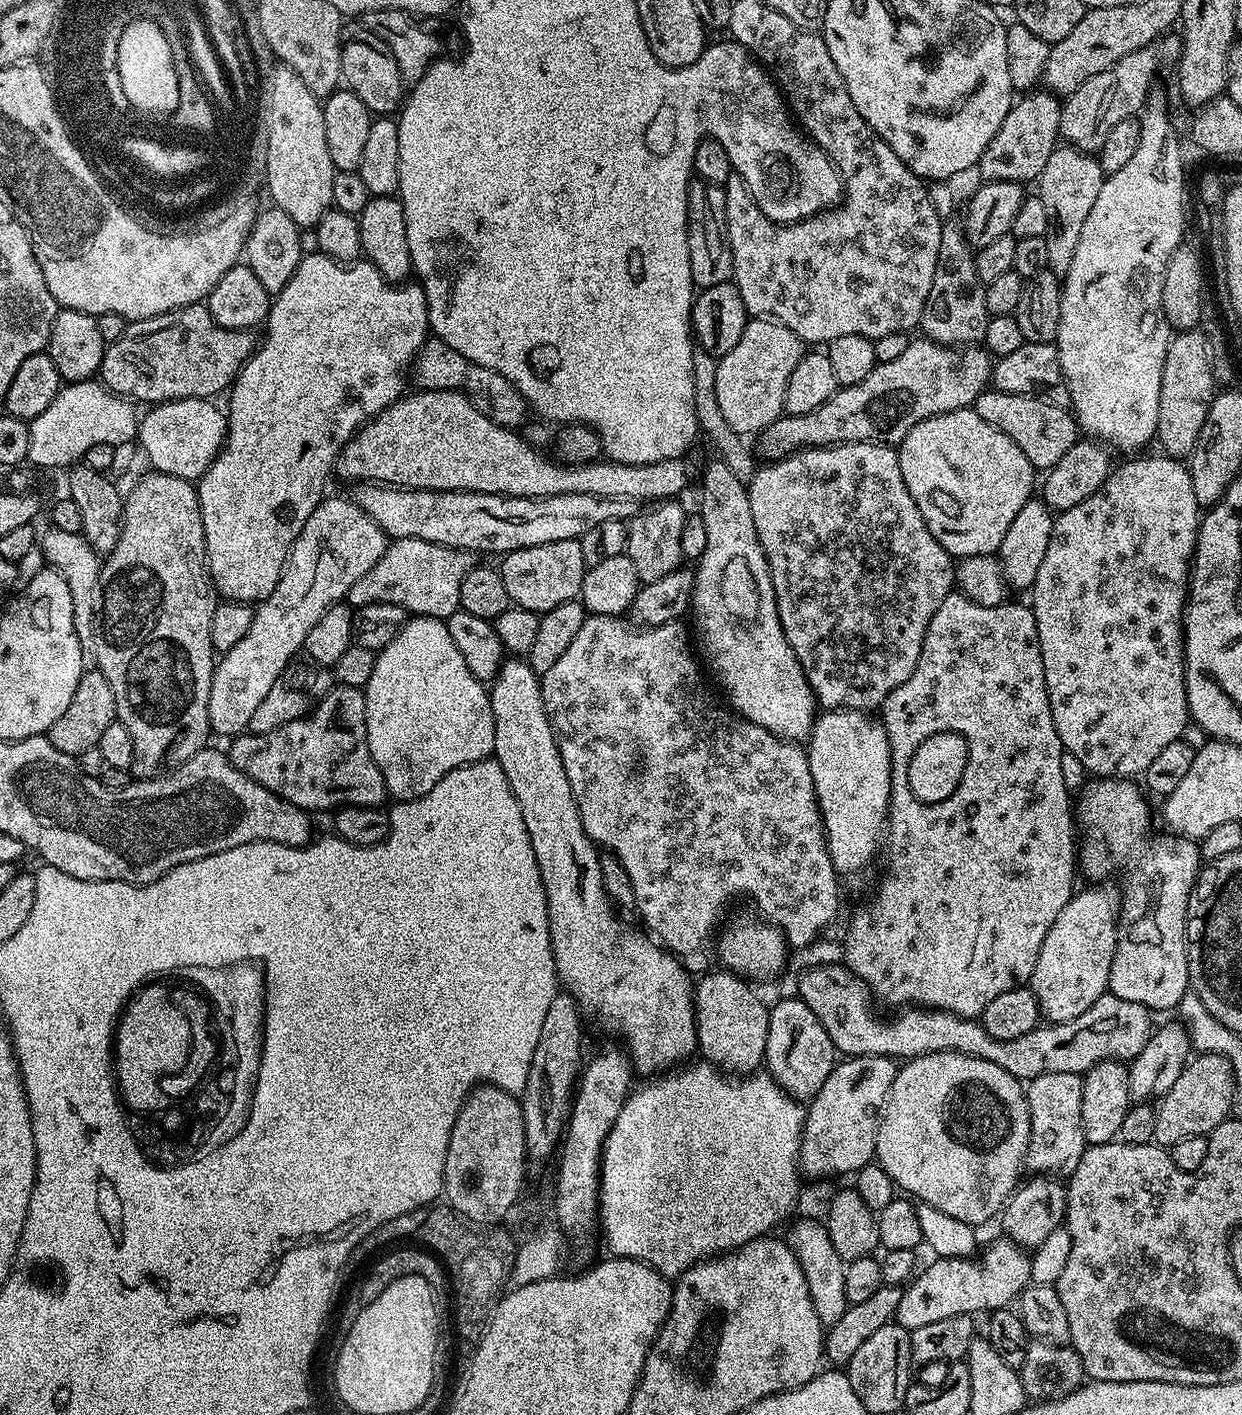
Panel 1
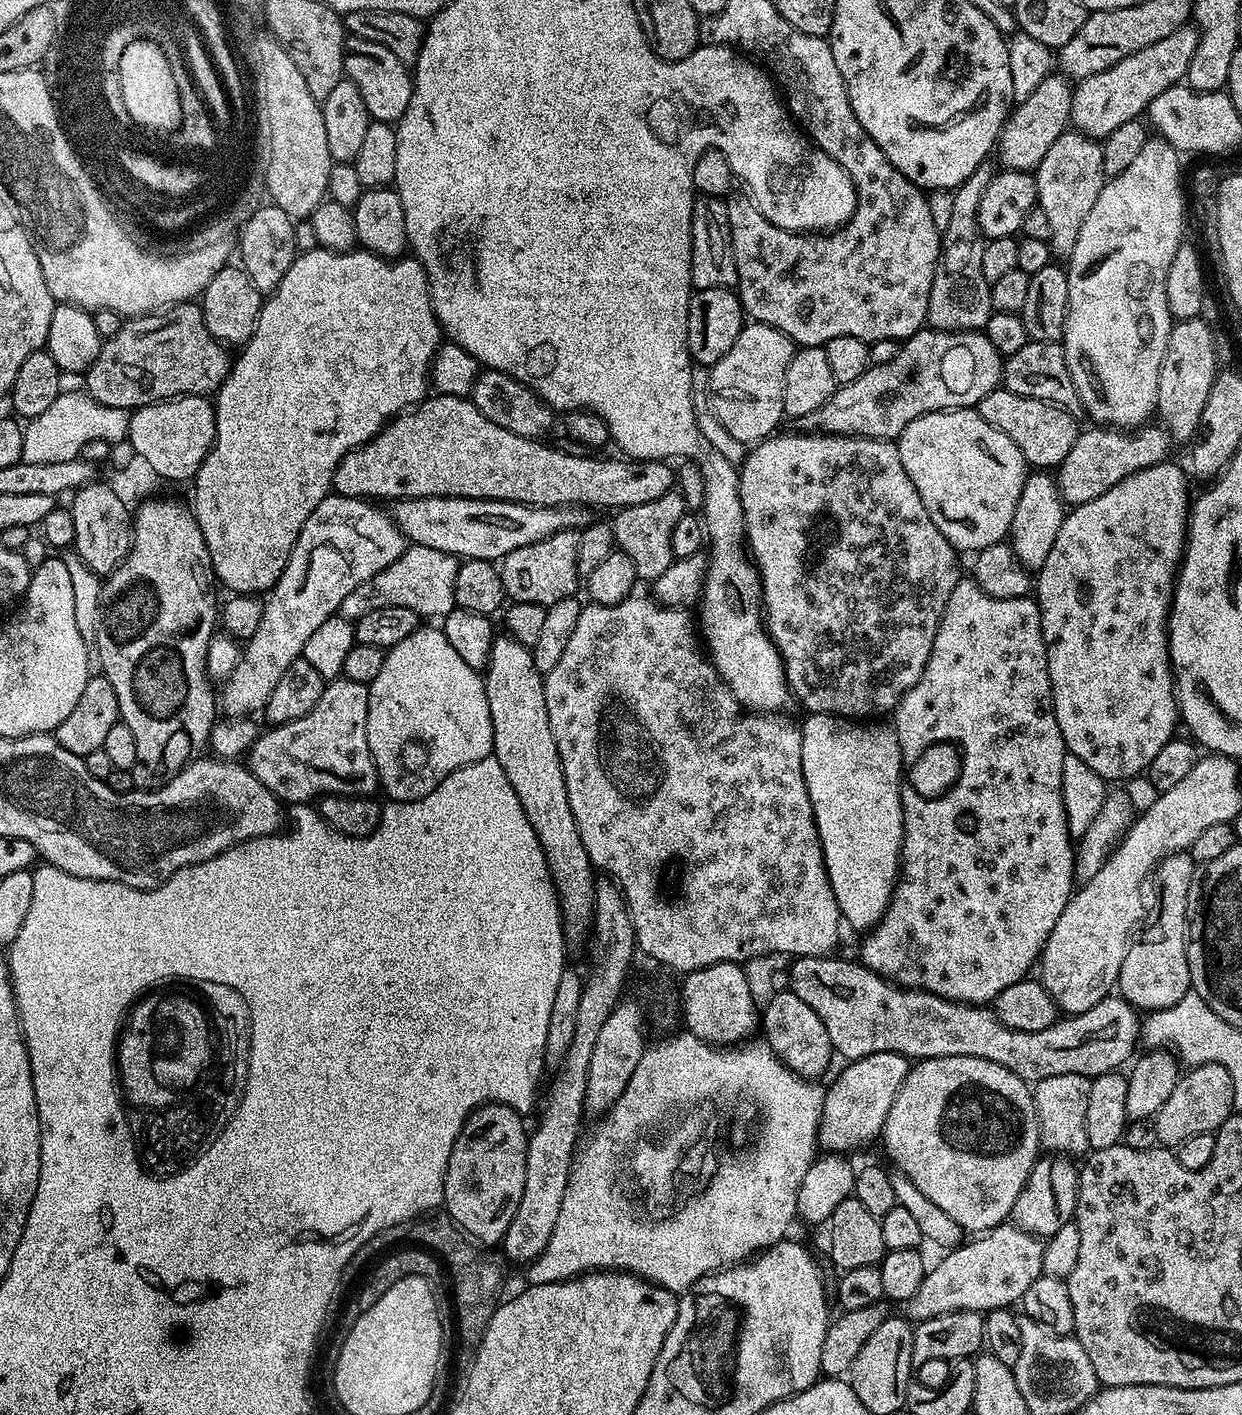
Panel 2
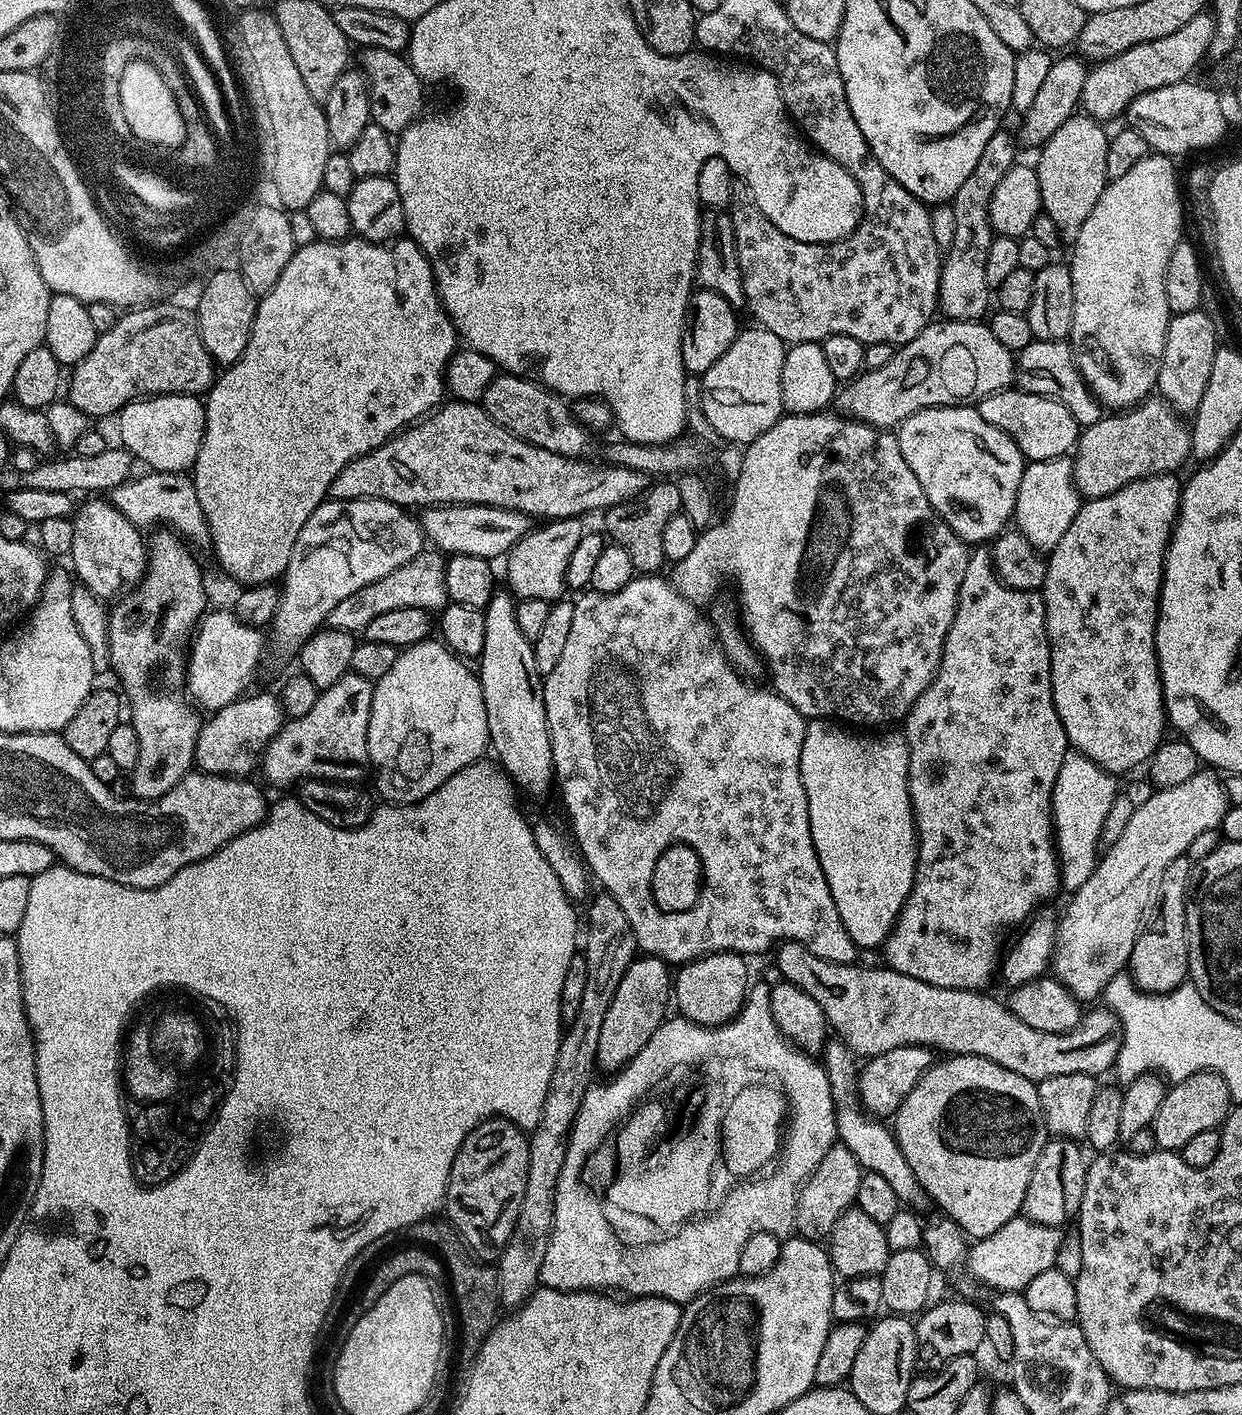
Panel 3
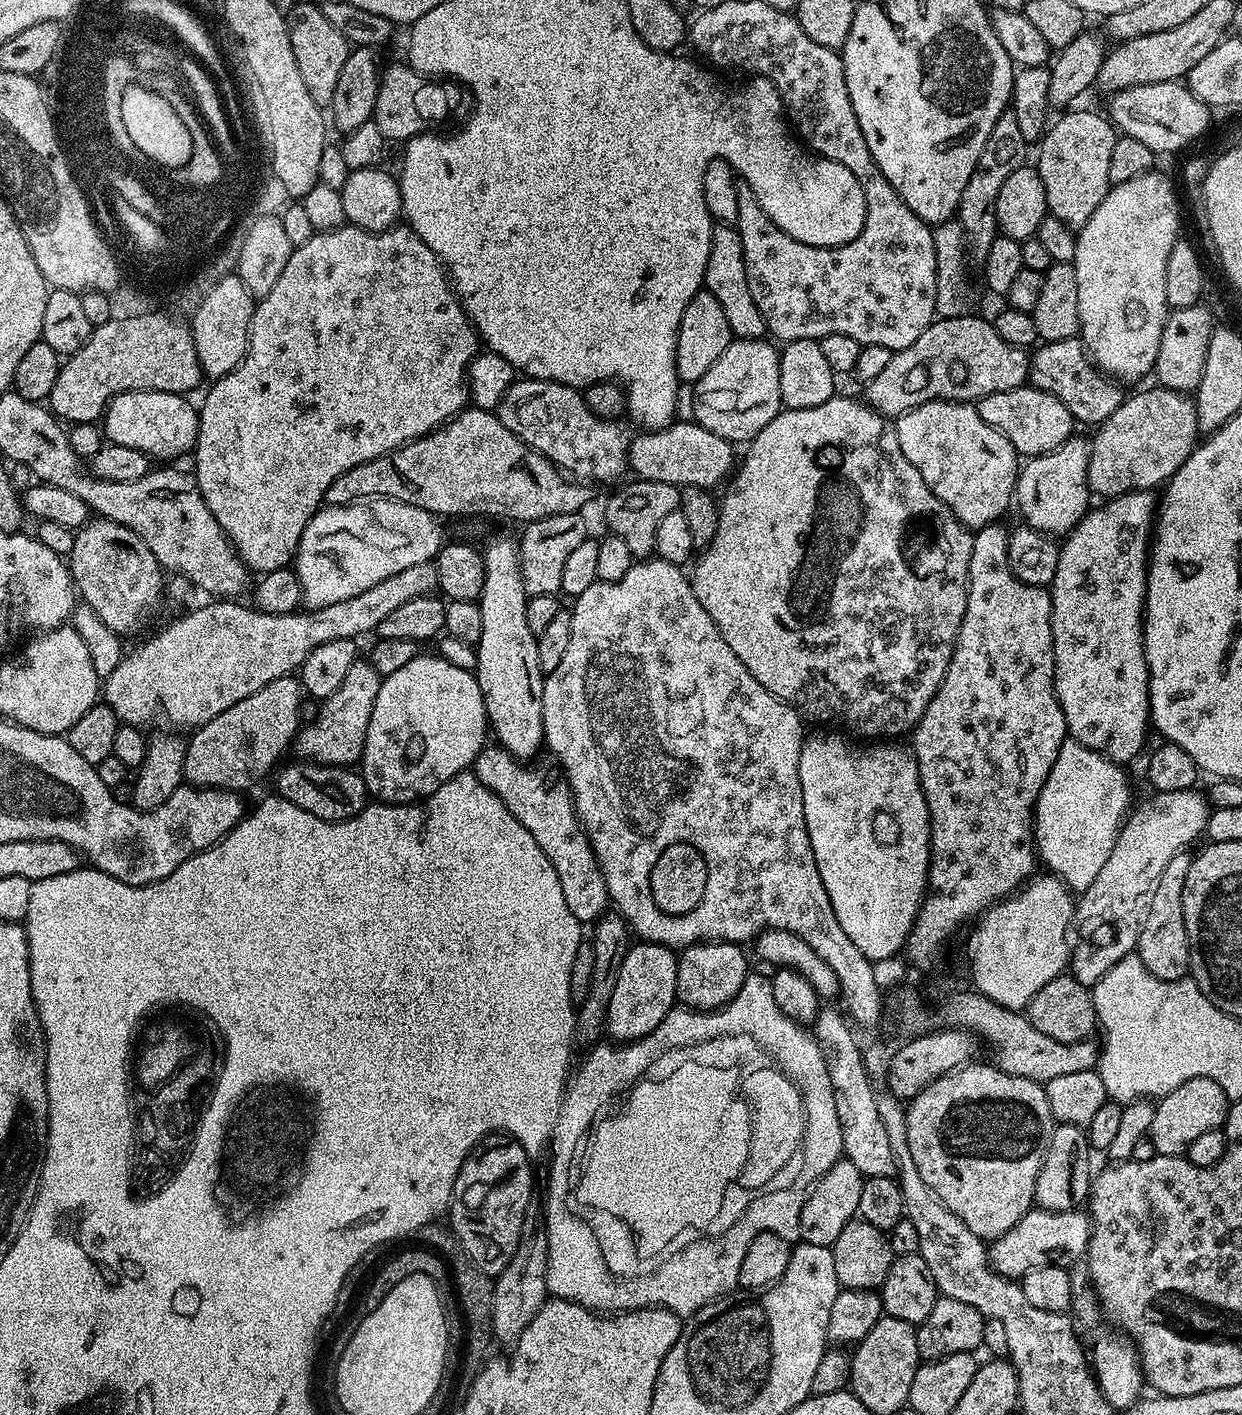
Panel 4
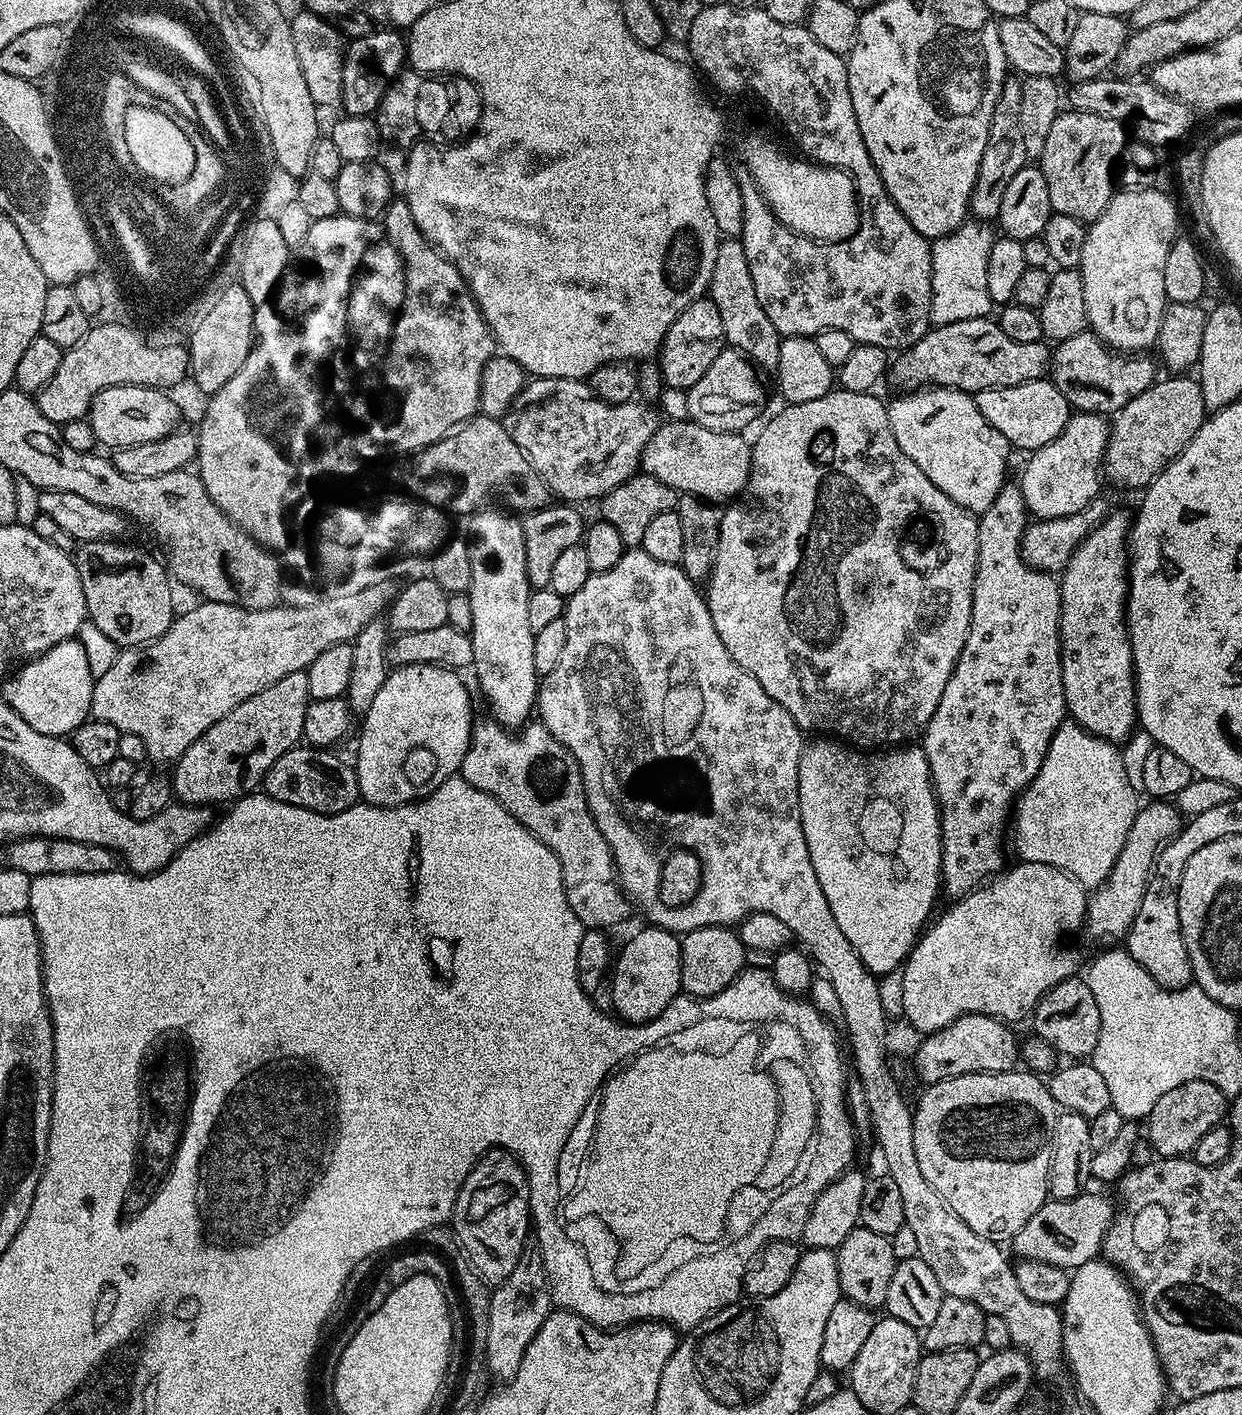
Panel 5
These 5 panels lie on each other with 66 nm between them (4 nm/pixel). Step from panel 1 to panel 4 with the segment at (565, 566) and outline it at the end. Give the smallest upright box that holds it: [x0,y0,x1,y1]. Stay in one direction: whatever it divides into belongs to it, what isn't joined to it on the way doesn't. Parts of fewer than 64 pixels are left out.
[518,512,590,596]

